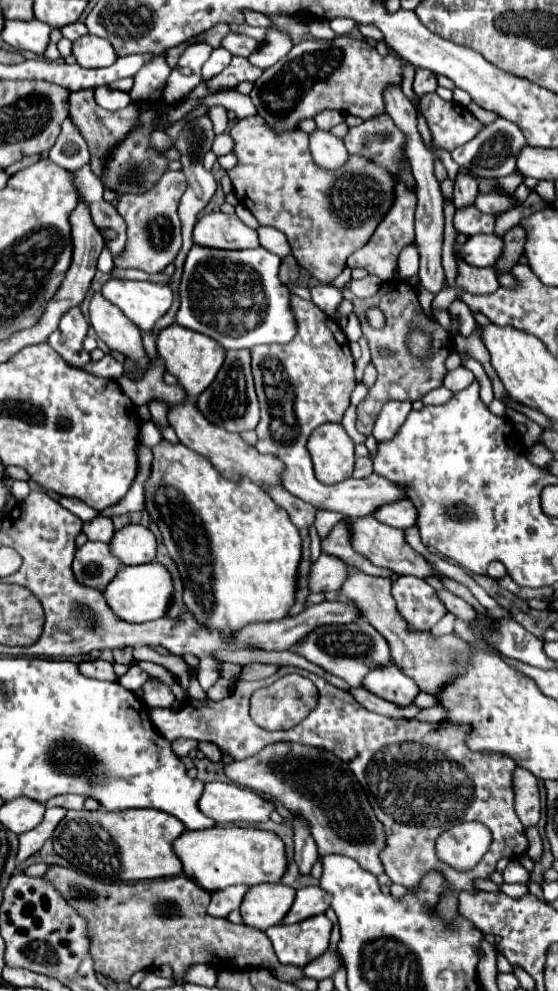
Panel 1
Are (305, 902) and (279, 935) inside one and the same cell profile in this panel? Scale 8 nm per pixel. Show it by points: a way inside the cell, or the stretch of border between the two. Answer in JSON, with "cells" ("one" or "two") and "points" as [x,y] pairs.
{"cells":"two","points":[[281,923],[282,925],[296,924],[302,922],[303,920],[307,920],[307,918],[315,917],[317,916],[317,914],[325,913]]}

